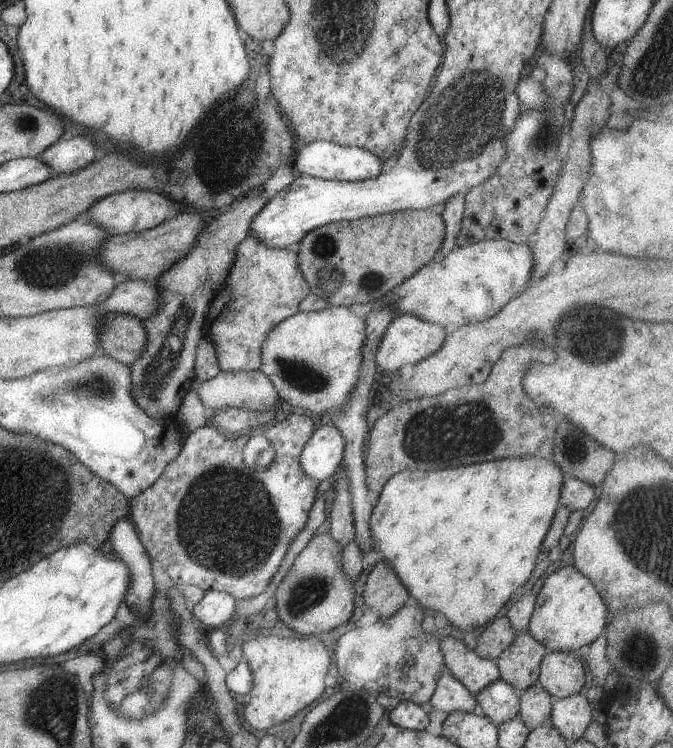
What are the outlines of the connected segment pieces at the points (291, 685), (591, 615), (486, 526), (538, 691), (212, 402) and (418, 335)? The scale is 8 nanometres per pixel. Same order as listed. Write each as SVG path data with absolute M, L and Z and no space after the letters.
M259 632L257 638L242 645L243 660L250 668L253 680L249 689L249 702L242 715L255 730L282 724L309 706L323 692L327 668L331 664L329 654L316 635L306 637L275 637L272 632Z
M573 565L555 568L543 580L534 603L526 631L541 644L545 652L577 652L602 632L609 618L597 589Z
M541 456L495 459L494 461L479 464L435 469L425 473L405 469L390 476L382 486L377 502L372 506L370 512L368 520L370 534L368 537L372 538L373 548L381 552L381 560L385 561L387 566L390 566L390 570L397 575L401 584L406 588L408 595L420 604L421 609L441 612L451 626L457 627L463 632L469 632L477 626L483 626L483 624L491 621L499 608L511 598L511 594L528 580L535 565L536 556L540 552L542 538L549 528L555 508L559 505L560 488L564 477L553 462Z
M538 682L519 692L517 715L527 731L537 728L550 716L552 702L550 694Z
M220 370L213 378L197 385L197 392L208 415L233 407L249 411L269 411L279 399L271 381L259 370L235 372Z
M397 314L388 322L380 336L381 340L374 354L374 362L377 368L385 372L398 370L404 364L415 364L422 358L433 354L441 346L445 335L445 329L436 324L422 321L413 315Z

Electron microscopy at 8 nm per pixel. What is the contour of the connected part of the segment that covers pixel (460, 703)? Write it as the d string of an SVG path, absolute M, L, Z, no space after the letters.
M443 672L437 679L428 703L436 711L443 711L445 714L455 711L471 713L476 704L474 695L449 672Z

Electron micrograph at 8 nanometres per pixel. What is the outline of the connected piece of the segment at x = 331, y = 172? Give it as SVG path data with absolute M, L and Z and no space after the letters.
M316 140L299 148L291 160L291 174L307 175L334 181L362 181L375 178L381 172L382 159L359 147L342 147L329 141Z

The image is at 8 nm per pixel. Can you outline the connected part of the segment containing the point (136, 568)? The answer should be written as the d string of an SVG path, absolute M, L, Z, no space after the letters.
M125 517L113 523L107 539L112 548L111 552L126 564L130 574L124 596L125 604L133 607L144 619L150 611L151 599L156 591L151 575L150 557Z

